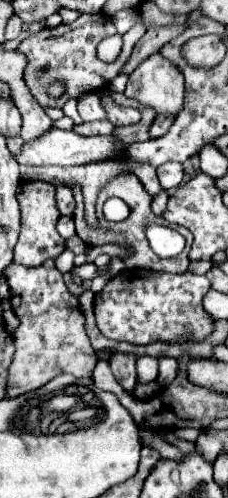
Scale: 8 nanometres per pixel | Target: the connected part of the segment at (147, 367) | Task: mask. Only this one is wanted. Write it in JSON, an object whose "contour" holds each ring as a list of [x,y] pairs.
{"contour":[[[143,355],[136,360],[137,383],[148,383],[158,377],[158,361],[156,357]]]}

